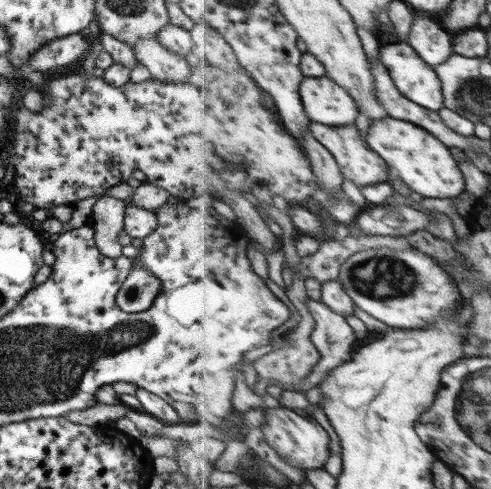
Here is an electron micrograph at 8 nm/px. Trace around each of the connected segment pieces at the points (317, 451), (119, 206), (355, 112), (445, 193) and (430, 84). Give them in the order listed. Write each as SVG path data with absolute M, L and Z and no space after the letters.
M281 405L278 408L268 408L266 420L262 424L267 442L293 466L302 466L309 469L325 469L332 456L332 436L330 432L311 416L300 416L294 409Z
M104 194L94 204L92 214L86 221L86 226L93 228L95 244L104 256L116 258L122 255L123 245L117 238L124 227L124 212L127 205L126 200Z
M329 77L306 78L300 94L312 120L320 120L330 127L356 125L361 110L358 101Z
M390 116L373 122L367 138L372 149L399 171L399 176L411 189L424 197L456 199L467 190L465 172L454 158L452 150L426 128Z
M395 42L385 44L381 47L381 60L390 69L392 77L395 78L395 84L399 86L400 91L410 100L417 104L430 108L432 111L440 112L446 108L446 98L443 90L443 81L439 73L423 56L410 44Z

